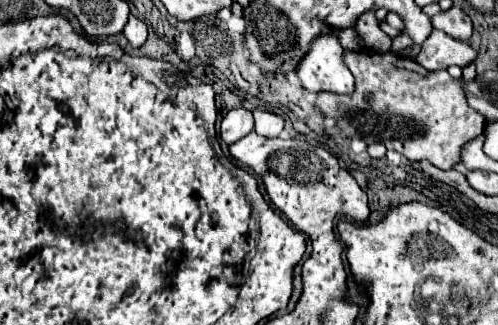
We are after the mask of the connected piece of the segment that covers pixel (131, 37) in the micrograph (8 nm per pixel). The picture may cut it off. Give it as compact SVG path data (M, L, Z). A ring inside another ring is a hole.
M130 16L128 24L124 28L124 36L132 48L140 48L146 42L146 24L140 18Z

